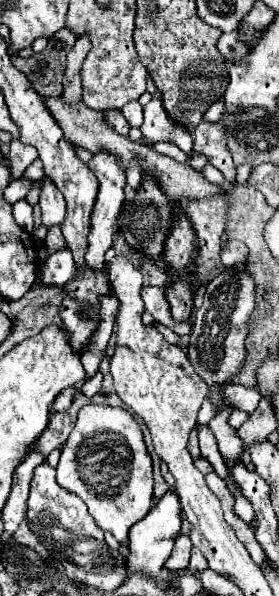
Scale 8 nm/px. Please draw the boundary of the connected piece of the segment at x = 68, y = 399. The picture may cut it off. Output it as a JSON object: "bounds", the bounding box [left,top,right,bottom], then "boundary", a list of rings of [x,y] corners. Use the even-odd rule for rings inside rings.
{"bounds":[53,387,77,411],"boundary":[[[69,387],[61,395],[57,395],[55,401],[53,401],[53,411],[65,411],[65,409],[69,409],[71,403],[73,403],[75,393],[77,393],[77,389],[75,387]]]}

